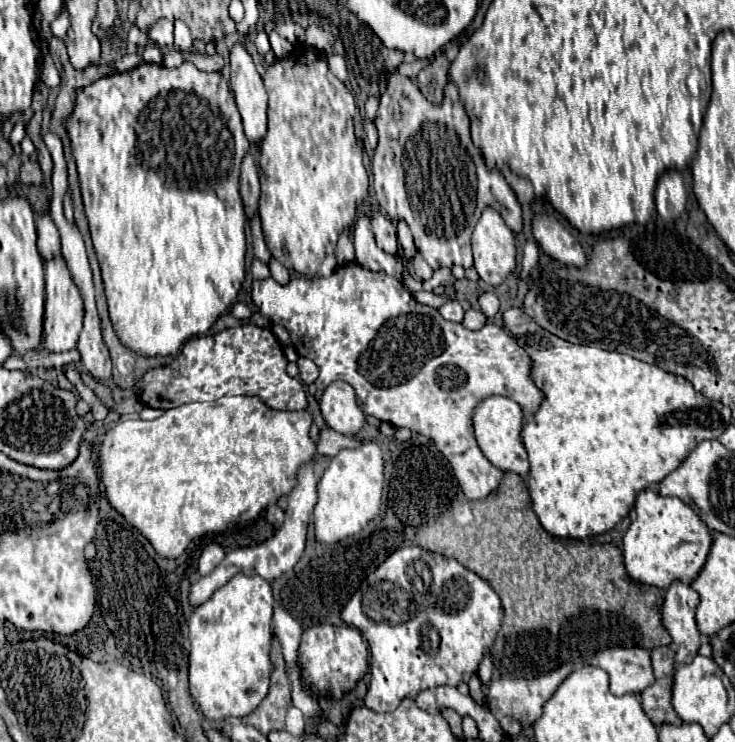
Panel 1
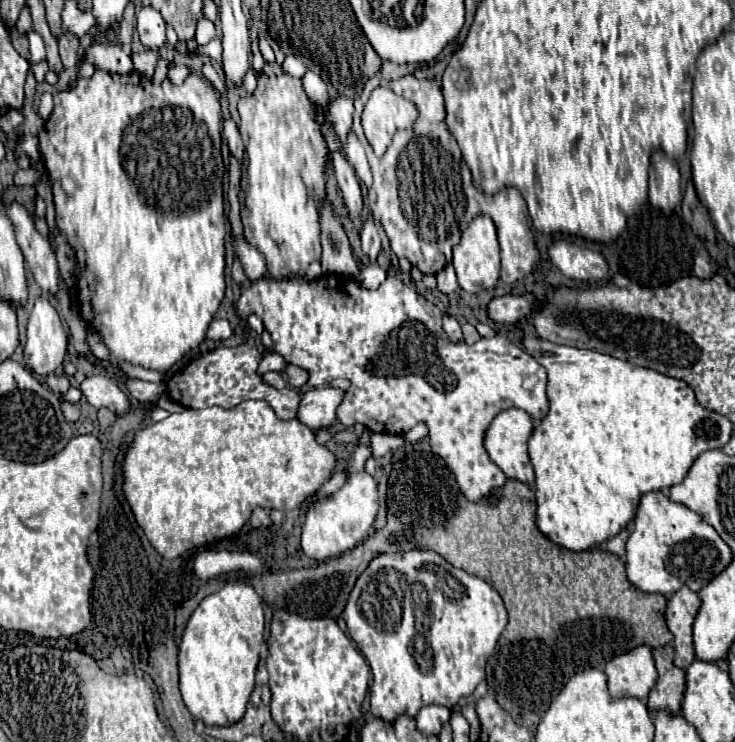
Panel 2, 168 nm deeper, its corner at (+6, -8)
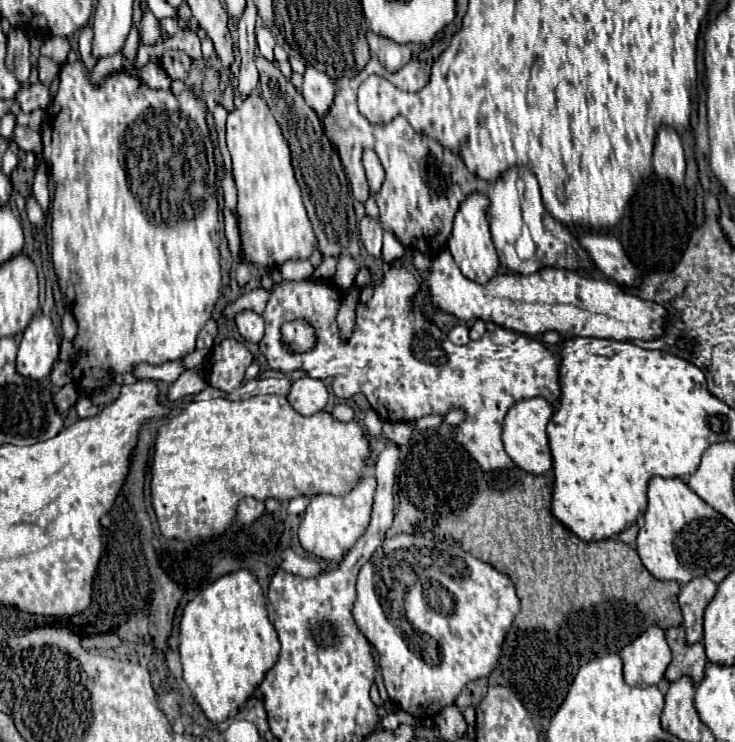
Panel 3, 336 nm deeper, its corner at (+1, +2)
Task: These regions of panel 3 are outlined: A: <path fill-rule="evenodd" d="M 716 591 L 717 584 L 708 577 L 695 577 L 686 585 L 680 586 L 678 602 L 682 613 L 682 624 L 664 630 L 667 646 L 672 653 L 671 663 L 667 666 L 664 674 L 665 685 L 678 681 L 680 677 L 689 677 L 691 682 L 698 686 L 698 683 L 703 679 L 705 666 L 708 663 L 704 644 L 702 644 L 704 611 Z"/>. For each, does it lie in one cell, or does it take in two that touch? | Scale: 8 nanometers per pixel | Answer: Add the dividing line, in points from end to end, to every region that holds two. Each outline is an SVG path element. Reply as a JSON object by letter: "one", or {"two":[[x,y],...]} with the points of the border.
{"A":{"two":[[682,624],[685,641],[688,644],[701,642]]}}

